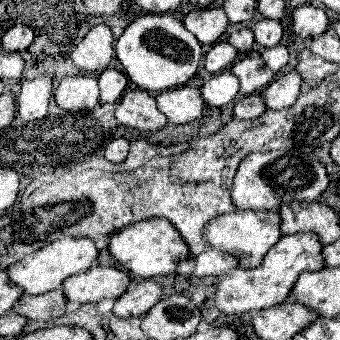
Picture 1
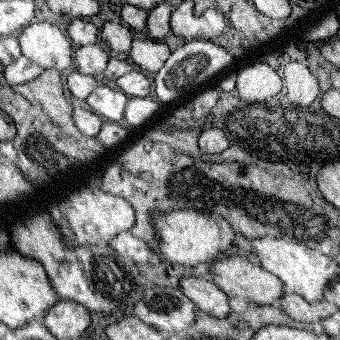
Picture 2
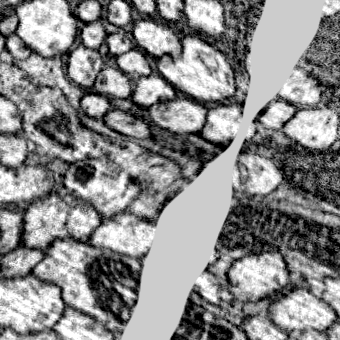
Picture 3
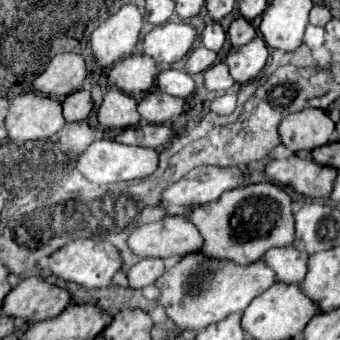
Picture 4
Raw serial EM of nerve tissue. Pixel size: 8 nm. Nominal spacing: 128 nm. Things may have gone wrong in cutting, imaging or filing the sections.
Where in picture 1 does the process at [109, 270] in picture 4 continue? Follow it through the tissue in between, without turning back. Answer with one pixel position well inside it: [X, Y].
[151, 249]

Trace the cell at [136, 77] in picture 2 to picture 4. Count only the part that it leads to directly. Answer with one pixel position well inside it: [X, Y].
[201, 60]

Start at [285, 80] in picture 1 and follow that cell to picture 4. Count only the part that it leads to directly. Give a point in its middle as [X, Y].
[225, 104]

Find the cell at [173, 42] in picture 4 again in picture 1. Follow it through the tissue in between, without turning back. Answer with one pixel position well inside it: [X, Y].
[208, 25]

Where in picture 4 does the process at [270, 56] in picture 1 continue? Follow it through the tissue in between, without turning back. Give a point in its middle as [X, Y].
[245, 64]

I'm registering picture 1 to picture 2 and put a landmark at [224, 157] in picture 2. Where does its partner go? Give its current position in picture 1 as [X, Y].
[104, 175]

